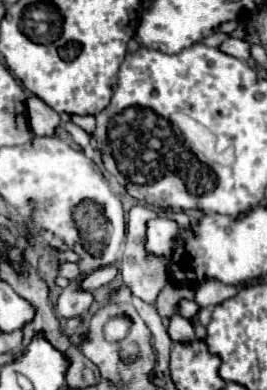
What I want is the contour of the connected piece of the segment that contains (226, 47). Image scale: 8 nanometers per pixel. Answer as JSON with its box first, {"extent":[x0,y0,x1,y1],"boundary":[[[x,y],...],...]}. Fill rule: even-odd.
{"extent":[220,38,250,62],"boundary":[[[226,38],[226,42],[220,44],[220,50],[222,50],[224,54],[230,54],[230,56],[238,58],[238,60],[244,60],[244,62],[250,60],[250,46],[248,46],[248,42],[244,42],[244,40]]]}

